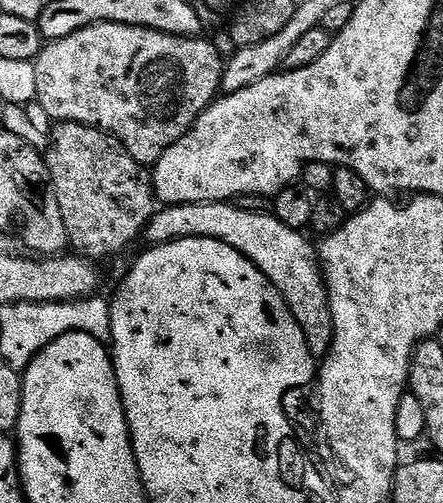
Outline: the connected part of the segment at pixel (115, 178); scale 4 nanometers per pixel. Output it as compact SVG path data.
M58 122L52 127L51 141L44 151L45 166L49 169L51 184L59 200L59 212L63 212L63 224L69 237L69 246L80 257L94 264L101 264L104 258L121 254L136 238L140 239L145 226L154 216L155 195L153 180L148 169L141 167L123 148L114 134L100 130L98 126L84 126L78 122Z

